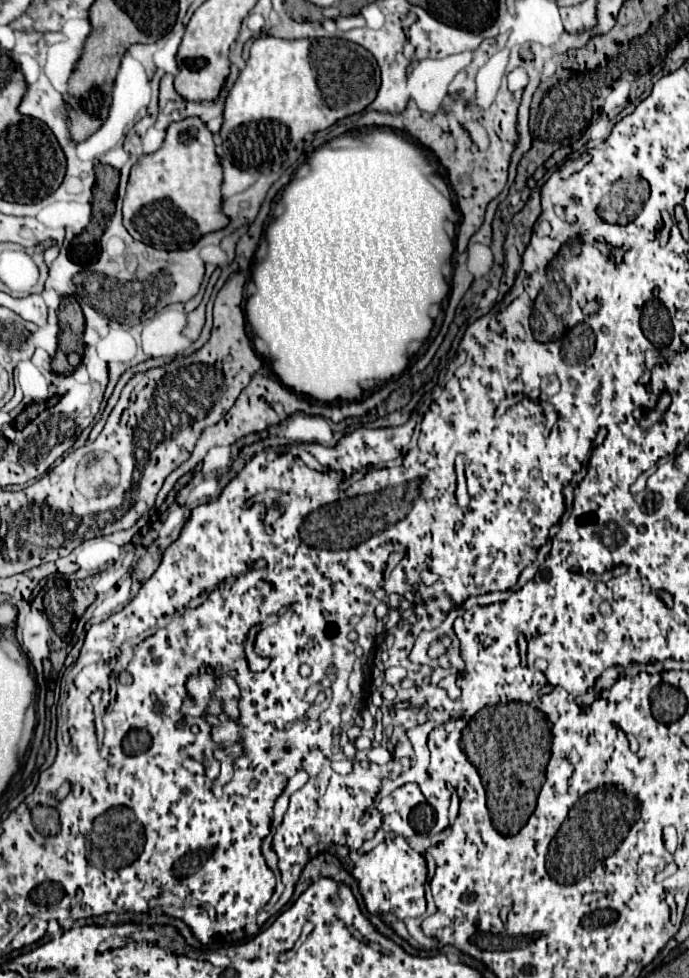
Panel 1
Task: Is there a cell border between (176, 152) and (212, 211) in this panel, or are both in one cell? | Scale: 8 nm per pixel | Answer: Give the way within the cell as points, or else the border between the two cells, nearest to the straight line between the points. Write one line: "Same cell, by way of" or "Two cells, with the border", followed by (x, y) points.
Same cell, by way of (187, 182)

